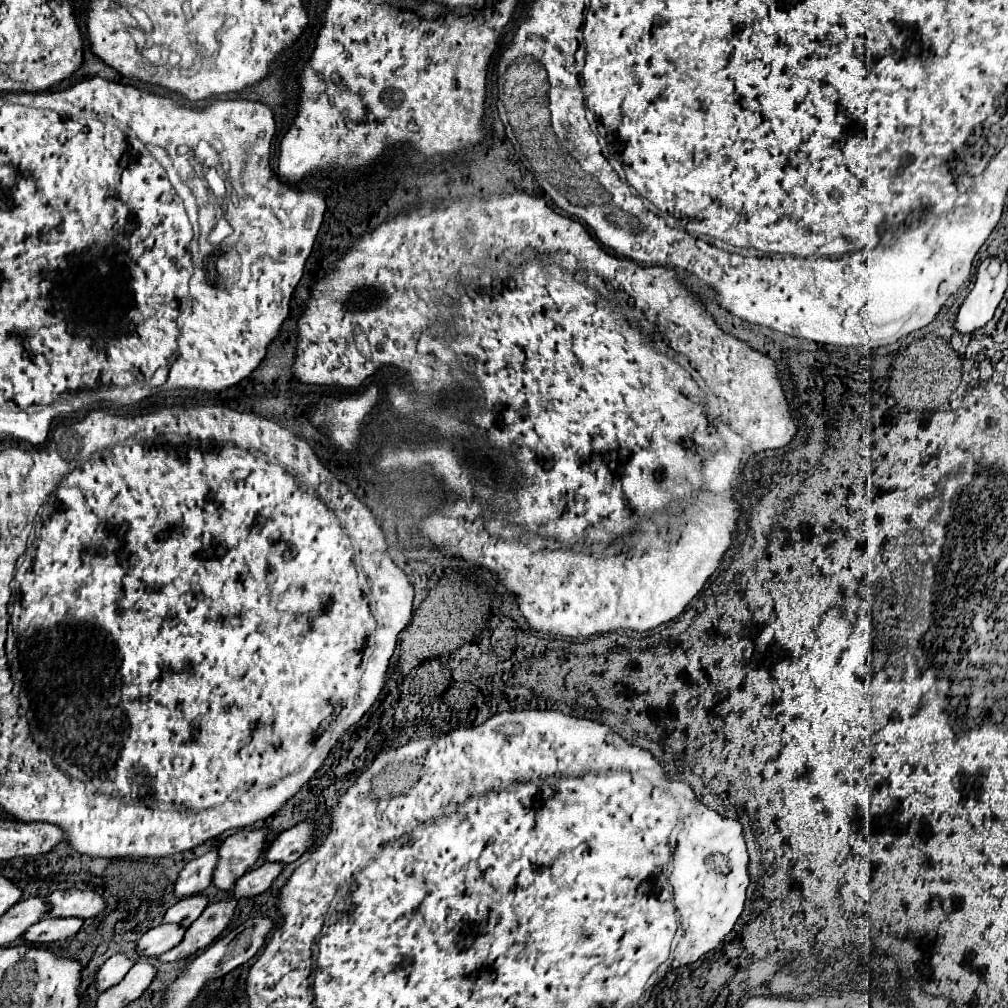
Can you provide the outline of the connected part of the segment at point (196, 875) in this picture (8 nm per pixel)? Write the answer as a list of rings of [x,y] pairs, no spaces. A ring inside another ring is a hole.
[[[208,851],[202,857],[192,859],[180,871],[180,875],[176,879],[176,885],[174,885],[174,893],[178,897],[202,893],[206,887],[210,887],[216,865],[218,865],[218,851]]]

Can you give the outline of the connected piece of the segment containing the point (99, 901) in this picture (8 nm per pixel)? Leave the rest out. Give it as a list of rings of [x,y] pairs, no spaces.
[[[66,889],[66,891],[54,891],[52,895],[46,895],[46,901],[52,905],[48,917],[96,917],[106,911],[106,899],[104,895],[86,889]]]

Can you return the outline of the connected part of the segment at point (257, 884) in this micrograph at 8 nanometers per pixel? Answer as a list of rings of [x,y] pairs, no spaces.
[[[266,861],[264,865],[248,871],[244,877],[238,879],[236,889],[234,889],[234,897],[242,899],[242,897],[254,897],[254,895],[264,893],[266,889],[270,889],[270,885],[282,873],[282,869],[284,869],[284,863]]]

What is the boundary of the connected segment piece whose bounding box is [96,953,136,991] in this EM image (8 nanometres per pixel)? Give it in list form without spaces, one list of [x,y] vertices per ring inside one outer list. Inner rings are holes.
[[[118,953],[114,957],[110,957],[98,971],[96,975],[96,987],[98,991],[106,991],[108,987],[116,985],[118,981],[124,979],[124,975],[128,973],[128,969],[136,963],[134,957],[128,957],[126,953]]]

